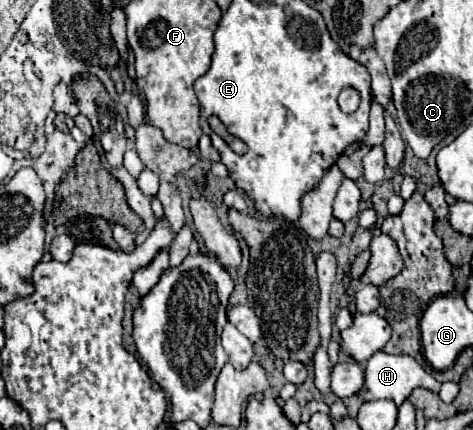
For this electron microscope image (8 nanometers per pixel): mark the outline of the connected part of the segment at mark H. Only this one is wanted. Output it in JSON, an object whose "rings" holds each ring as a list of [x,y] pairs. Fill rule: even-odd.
{"rings":[[[377,351],[365,365],[365,383],[363,387],[357,391],[357,397],[361,401],[371,401],[371,399],[389,399],[395,405],[401,405],[409,393],[417,387],[425,387],[433,393],[439,393],[441,383],[435,381],[427,371],[423,371],[423,367],[409,355],[389,355],[385,351]]]}

